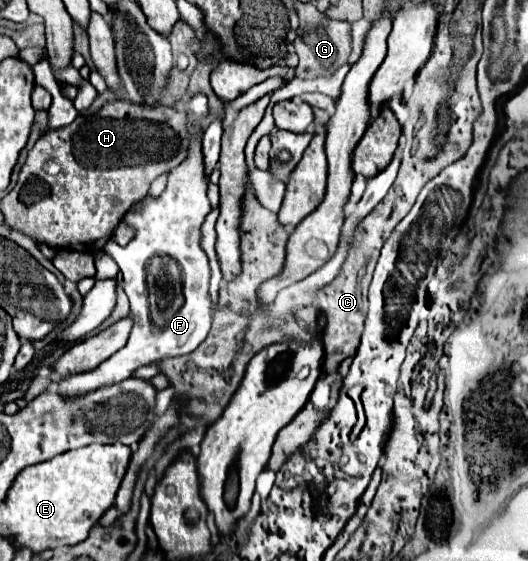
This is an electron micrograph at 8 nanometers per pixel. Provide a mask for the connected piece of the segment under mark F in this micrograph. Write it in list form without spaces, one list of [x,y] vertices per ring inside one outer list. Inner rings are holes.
[[[194,128],[190,132],[190,152],[188,158],[176,166],[168,174],[168,186],[156,202],[148,202],[144,210],[136,214],[126,214],[124,220],[134,226],[136,236],[128,246],[121,247],[112,239],[104,248],[104,252],[120,266],[122,272],[122,288],[130,298],[130,308],[134,316],[134,328],[124,348],[104,360],[100,366],[72,374],[58,384],[58,394],[62,398],[78,398],[88,392],[94,392],[104,386],[118,384],[130,378],[138,368],[162,362],[164,358],[184,356],[190,354],[200,346],[200,342],[210,332],[210,296],[208,296],[208,282],[210,282],[210,266],[204,250],[200,248],[200,226],[210,212],[210,202],[206,198],[208,180],[204,178],[204,162],[200,154],[200,136],[196,136]],[[154,256],[168,256],[178,266],[178,288],[174,282],[170,288],[162,288],[160,280],[148,270],[150,260]]]

